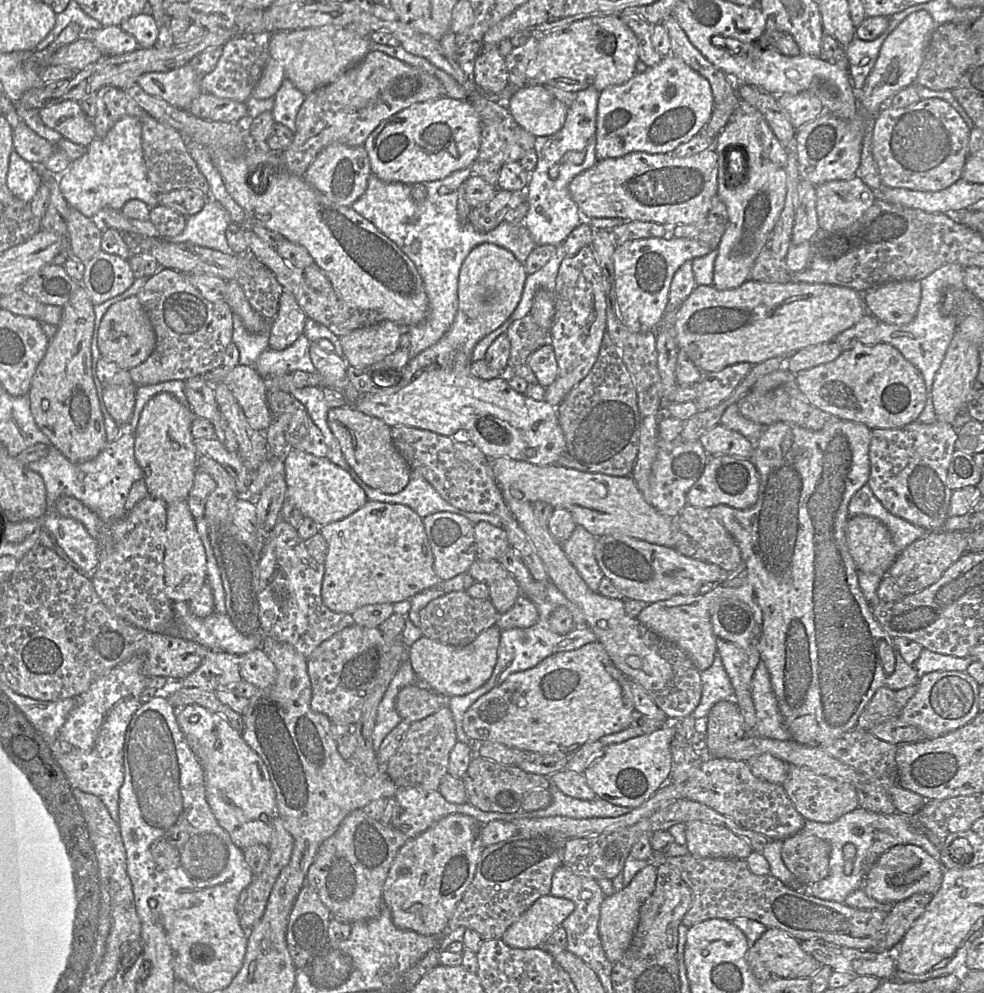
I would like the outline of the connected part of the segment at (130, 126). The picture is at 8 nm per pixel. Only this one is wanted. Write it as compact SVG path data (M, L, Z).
M125 116L104 138L95 138L87 146L85 154L59 176L59 188L70 207L92 219L97 219L105 209L121 210L130 200L141 200L150 208L159 205L159 193L147 178L141 121L134 116Z

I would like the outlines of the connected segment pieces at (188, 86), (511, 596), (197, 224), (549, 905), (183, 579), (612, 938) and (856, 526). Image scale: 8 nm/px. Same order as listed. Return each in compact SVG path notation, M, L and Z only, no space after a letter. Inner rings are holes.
M189 64L168 72L150 72L141 75L137 84L148 94L160 97L174 107L188 110L202 93L200 76Z
M476 559L468 574L475 582L487 585L490 592L489 600L499 614L506 613L521 594L516 580L498 560Z
M213 198L209 199L203 209L195 215L187 216L184 230L173 238L166 238L174 243L191 243L193 245L213 249L225 254L235 254L226 240L226 230L231 223L230 214Z
M541 896L508 927L501 940L515 948L540 947L574 909L569 899Z
M185 500L166 504L166 540L163 559L166 596L174 602L189 602L206 581L206 555Z
M650 863L638 871L627 886L605 897L601 904L598 931L605 956L612 964L622 958L632 941L639 922L640 908L655 889L656 867L656 864Z
M871 516L849 517L845 538L857 571L884 576L899 554L886 526Z

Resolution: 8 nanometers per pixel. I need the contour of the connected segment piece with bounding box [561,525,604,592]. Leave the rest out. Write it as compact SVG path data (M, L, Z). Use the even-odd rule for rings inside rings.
M577 525L571 536L561 544L567 558L593 592L598 592L604 577L594 554L596 537Z

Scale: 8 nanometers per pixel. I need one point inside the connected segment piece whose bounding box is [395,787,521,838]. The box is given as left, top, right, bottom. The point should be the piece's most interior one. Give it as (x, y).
(419, 809)

